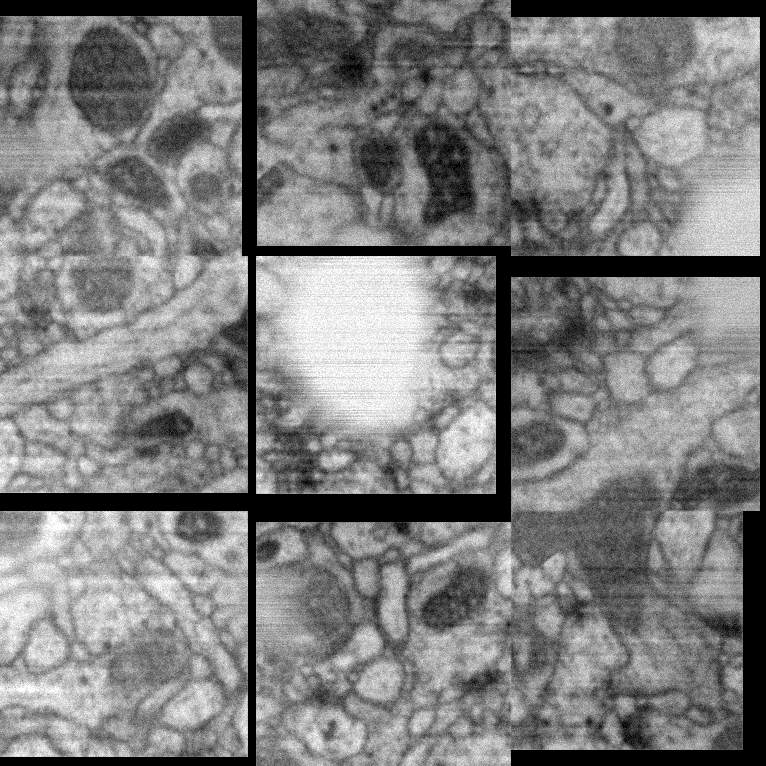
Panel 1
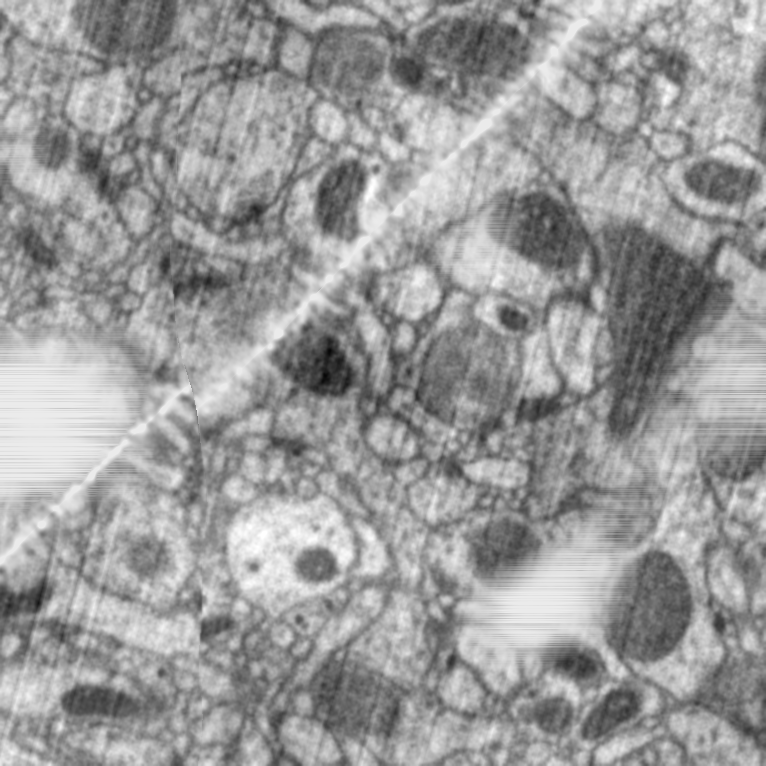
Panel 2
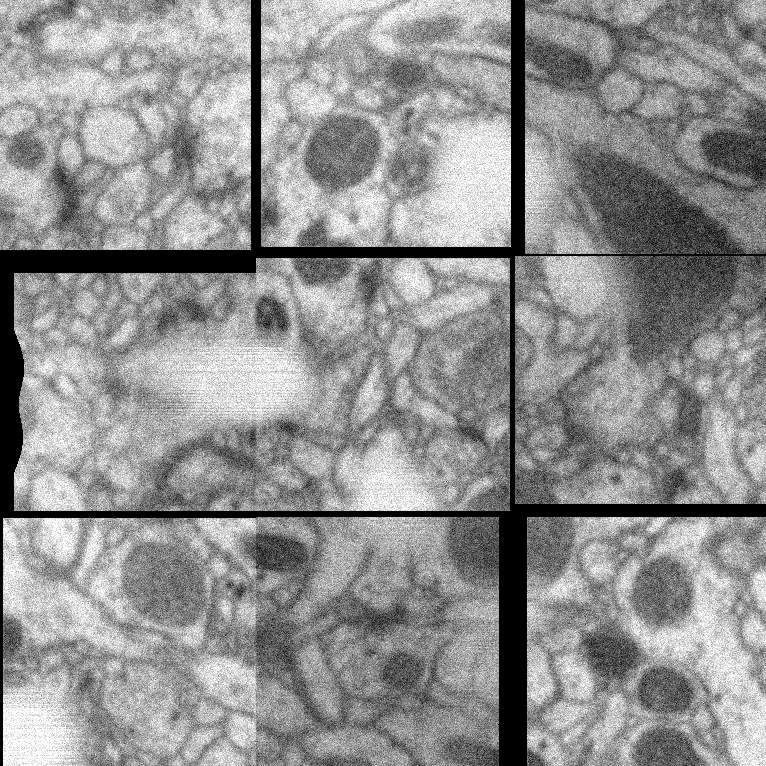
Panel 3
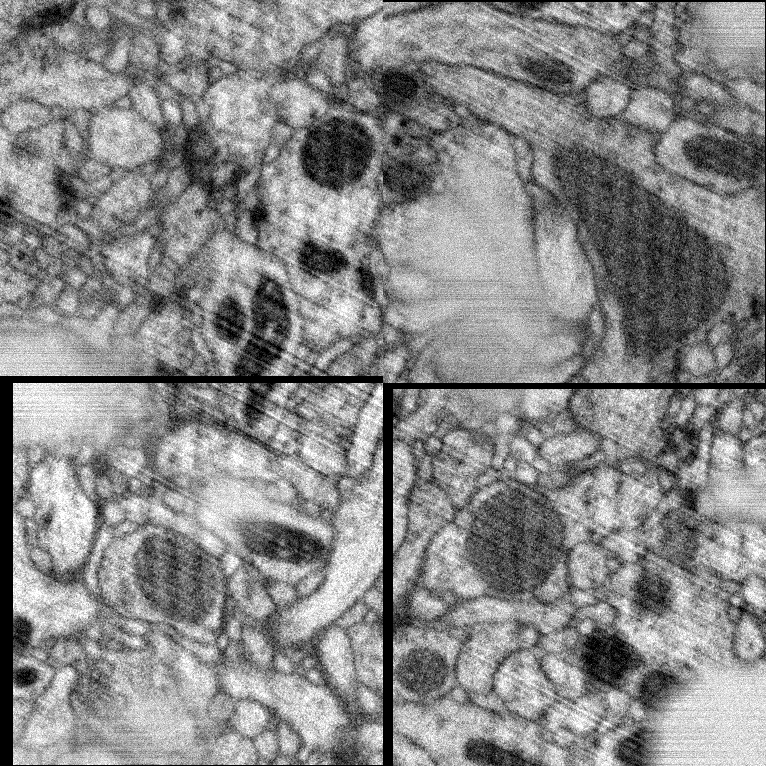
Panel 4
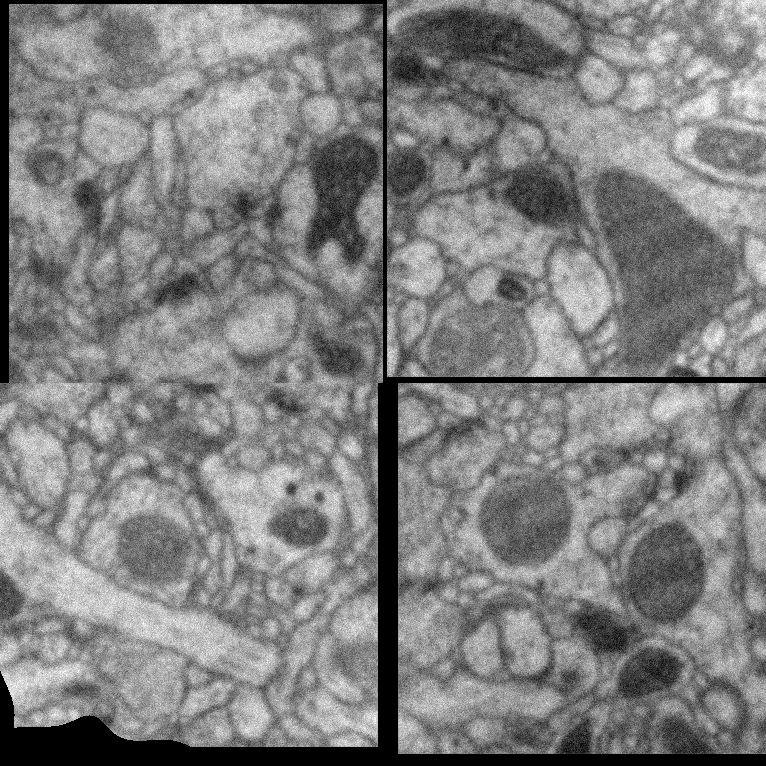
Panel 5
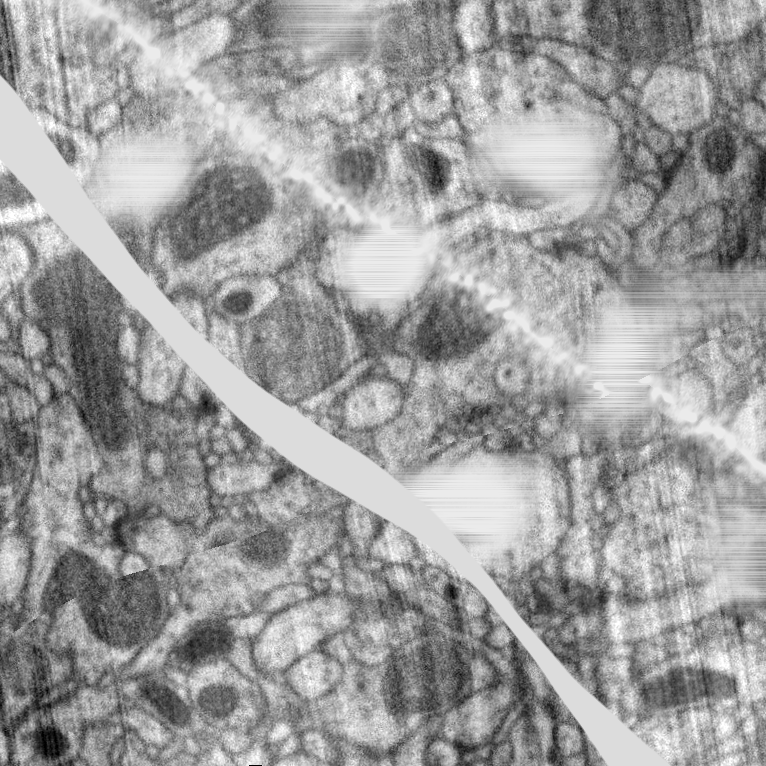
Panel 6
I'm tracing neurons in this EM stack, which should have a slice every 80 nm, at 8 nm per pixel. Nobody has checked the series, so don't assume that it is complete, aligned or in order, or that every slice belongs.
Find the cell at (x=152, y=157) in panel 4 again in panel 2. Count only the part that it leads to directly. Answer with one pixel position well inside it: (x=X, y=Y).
(x=100, y=104)

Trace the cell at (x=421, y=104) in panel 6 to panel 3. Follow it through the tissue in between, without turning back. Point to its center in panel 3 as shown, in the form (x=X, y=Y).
(x=310, y=102)

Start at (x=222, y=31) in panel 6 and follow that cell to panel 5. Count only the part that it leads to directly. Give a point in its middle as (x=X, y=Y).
(x=600, y=81)

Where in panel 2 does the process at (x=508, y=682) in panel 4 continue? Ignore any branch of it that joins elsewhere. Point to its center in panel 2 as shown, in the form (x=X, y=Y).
(x=496, y=661)

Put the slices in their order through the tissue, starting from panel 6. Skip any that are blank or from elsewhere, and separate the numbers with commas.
6, 2, 1, 5, 3, 4

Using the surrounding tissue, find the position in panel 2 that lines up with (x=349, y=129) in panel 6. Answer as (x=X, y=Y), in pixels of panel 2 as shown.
(x=415, y=151)

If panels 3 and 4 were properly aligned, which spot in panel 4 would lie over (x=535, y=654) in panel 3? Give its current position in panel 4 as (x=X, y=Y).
(x=529, y=655)

